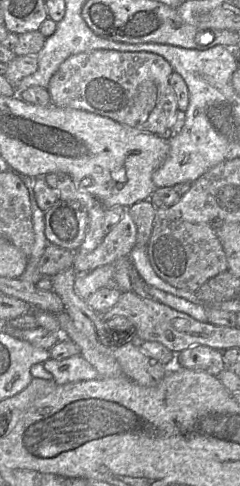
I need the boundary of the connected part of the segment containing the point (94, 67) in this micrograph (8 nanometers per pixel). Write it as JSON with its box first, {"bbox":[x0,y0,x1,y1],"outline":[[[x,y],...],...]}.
{"bbox":[47,49,178,135],"outline":[[[98,49],[66,59],[51,77],[47,90],[55,106],[91,112],[159,135],[173,125],[178,112],[169,85],[173,72],[169,62],[154,53]]]}

